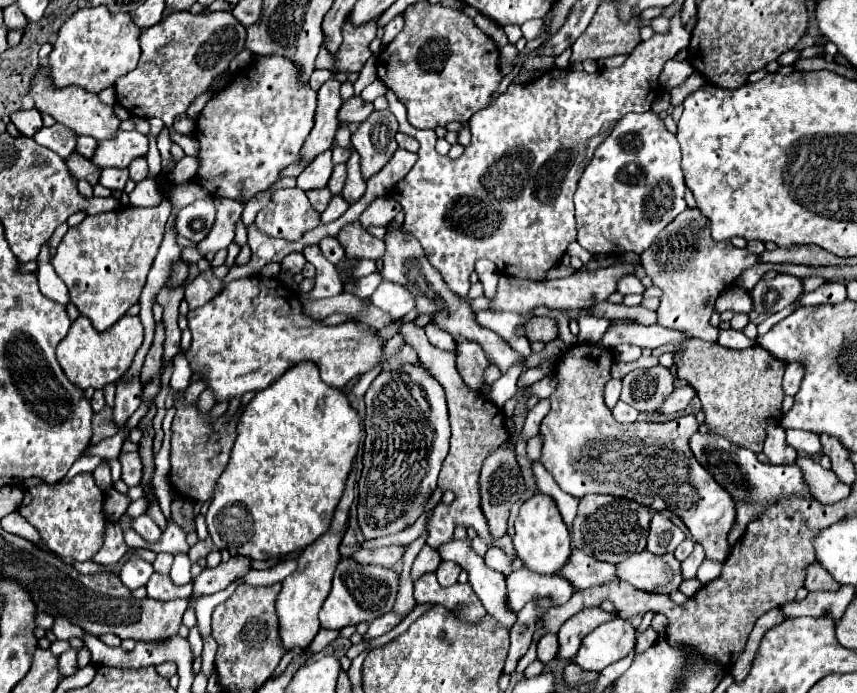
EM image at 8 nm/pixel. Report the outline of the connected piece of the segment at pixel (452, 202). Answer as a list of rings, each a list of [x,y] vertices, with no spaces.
[[[682,10],[670,18],[670,30],[666,34],[656,32],[650,40],[640,42],[628,60],[618,68],[602,68],[596,74],[552,68],[536,80],[510,84],[508,90],[494,100],[494,104],[482,108],[470,118],[472,142],[456,160],[438,154],[434,148],[436,132],[414,128],[406,120],[406,106],[392,90],[386,92],[388,106],[400,124],[400,132],[420,142],[418,162],[408,176],[392,188],[392,198],[406,214],[404,232],[422,244],[428,262],[442,274],[452,292],[466,298],[470,290],[468,278],[474,270],[474,262],[480,258],[492,260],[500,274],[530,280],[544,280],[546,272],[560,262],[568,244],[576,240],[572,196],[596,146],[610,134],[614,124],[624,114],[650,110],[652,102],[660,94],[658,76],[664,64],[672,60],[678,50],[688,48],[690,34],[684,30],[680,14]]]

